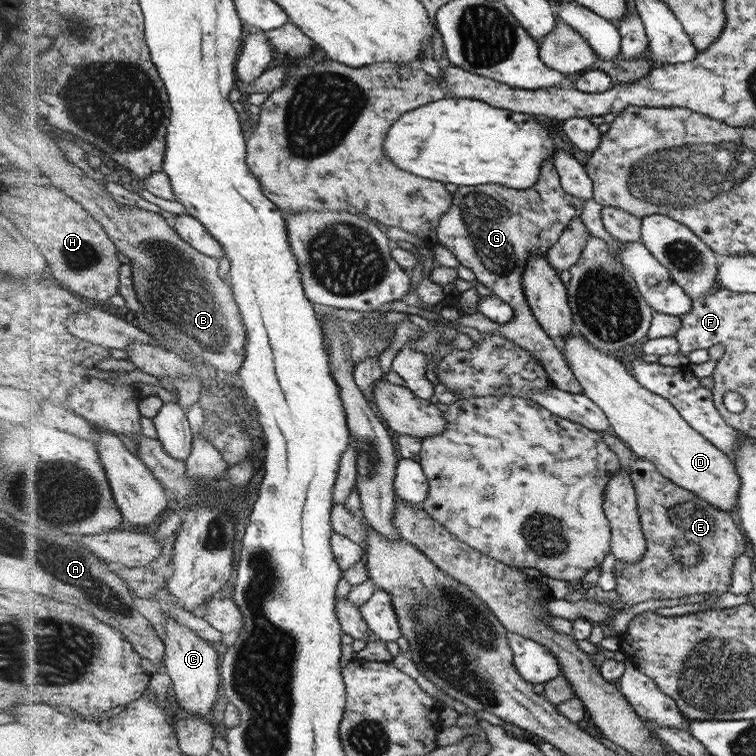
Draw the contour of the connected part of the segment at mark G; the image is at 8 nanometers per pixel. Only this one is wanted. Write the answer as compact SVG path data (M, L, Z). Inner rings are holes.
M553 160L543 162L541 176L533 188L527 190L517 190L508 188L503 184L485 184L478 186L459 186L453 195L453 205L449 212L439 220L437 229L438 244L446 247L456 258L459 264L470 268L476 275L477 281L489 288L494 295L513 307L513 320L506 325L492 322L480 312L475 314L463 314L462 325L474 328L480 333L502 334L506 340L524 347L530 351L543 364L550 380L554 382L554 387L570 392L572 394L583 394L584 387L578 382L576 375L565 359L558 344L546 334L541 323L537 321L533 309L529 306L525 297L524 270L528 265L529 256L532 253L546 255L548 250L556 244L561 234L572 224L573 218L580 217L584 208L584 200L574 197L561 186L560 175Z

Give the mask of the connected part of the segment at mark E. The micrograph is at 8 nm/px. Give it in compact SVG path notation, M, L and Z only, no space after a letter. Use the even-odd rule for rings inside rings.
M638 459L632 462L630 467L641 529L646 538L646 553L642 561L632 563L628 567L624 562L617 561L614 568L616 576L614 592L618 592L618 595L614 597L614 602L629 608L649 600L679 599L692 594L715 594L716 597L726 594L733 582L734 560L746 550L746 540L740 528L734 524L730 513L715 507L691 490L678 486L666 478L649 460Z

